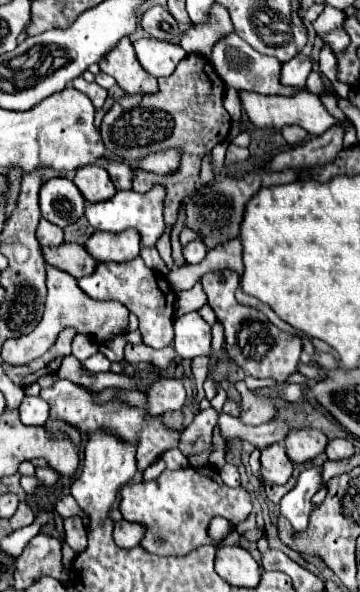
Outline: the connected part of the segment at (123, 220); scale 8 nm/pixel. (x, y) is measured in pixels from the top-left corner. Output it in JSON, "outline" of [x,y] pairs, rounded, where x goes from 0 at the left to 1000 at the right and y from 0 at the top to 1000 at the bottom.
{"outline":[[[428,314],[406,328],[383,328],[372,321],[356,324],[322,324],[306,338],[244,345],[239,348],[239,372],[261,389],[300,389],[300,392],[339,392],[350,385],[378,385],[394,399],[400,416],[428,416],[433,405],[450,399],[456,389],[456,368],[450,368],[450,341],[456,341],[456,318]]]}

